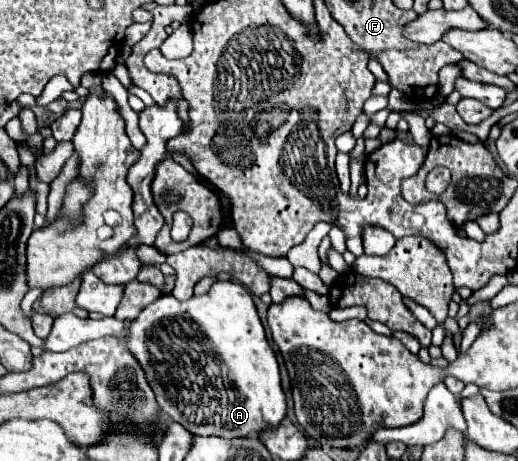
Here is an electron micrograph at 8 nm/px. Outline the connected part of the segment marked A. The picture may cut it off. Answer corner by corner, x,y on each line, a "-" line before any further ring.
215,282
207,294
192,296
186,301
179,301
171,294
159,296
155,302
145,306
127,328
117,318
79,320
75,314
63,314
55,320
43,350
65,352
103,336
115,336
127,344
129,352
145,370
161,412
171,420
179,420
179,424
195,436
219,436
227,440
259,436
263,430
279,426
279,422
287,416
287,396
281,388
275,352
265,338
251,294
237,282

